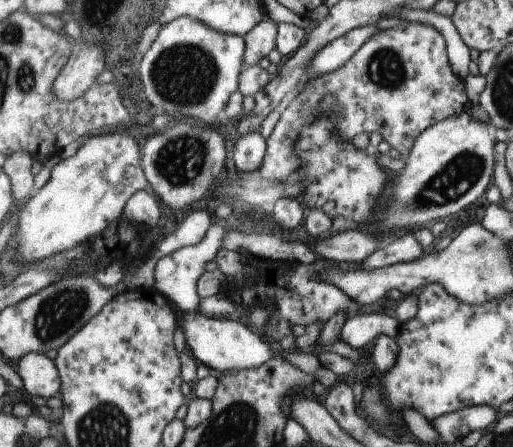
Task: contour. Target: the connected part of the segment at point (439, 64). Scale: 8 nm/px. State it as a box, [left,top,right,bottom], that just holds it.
[258,22,469,182]

